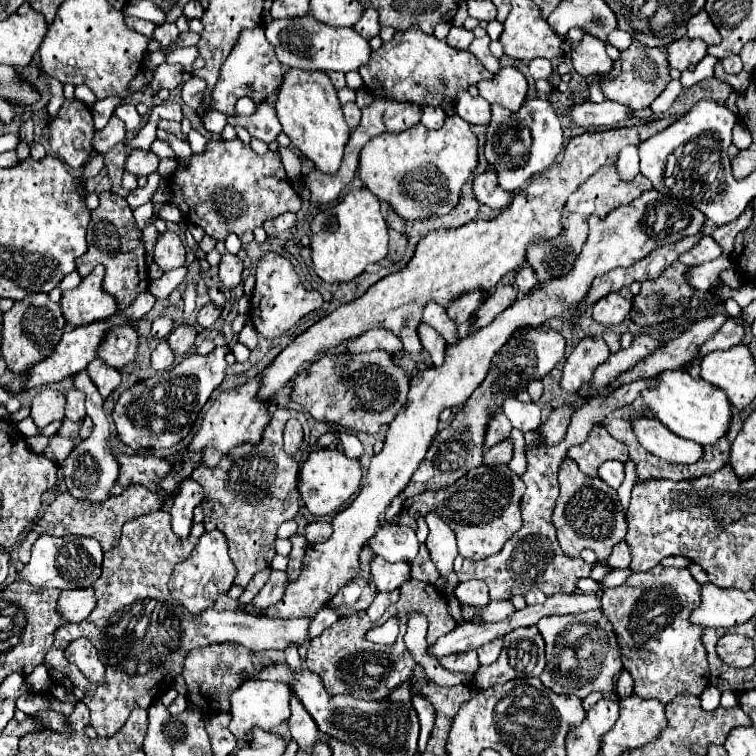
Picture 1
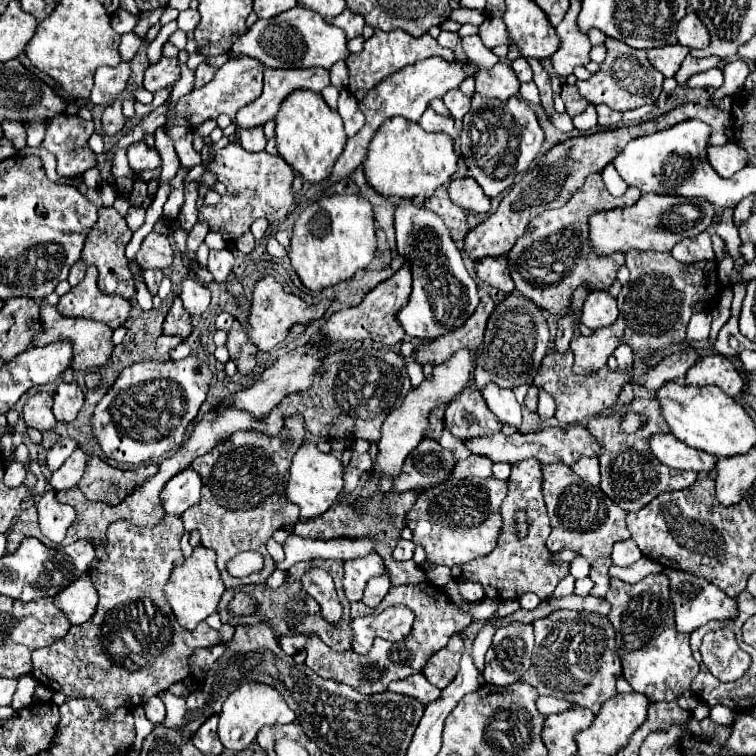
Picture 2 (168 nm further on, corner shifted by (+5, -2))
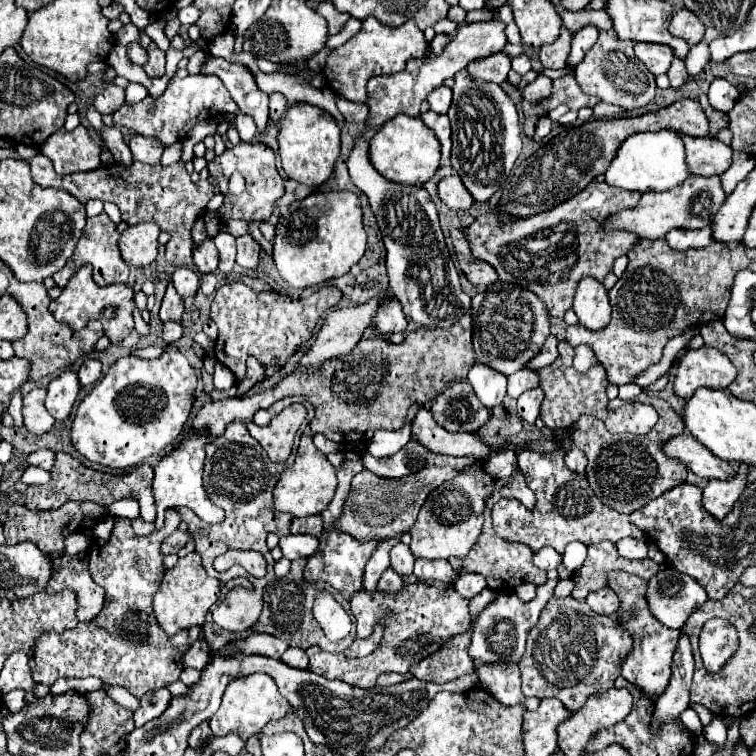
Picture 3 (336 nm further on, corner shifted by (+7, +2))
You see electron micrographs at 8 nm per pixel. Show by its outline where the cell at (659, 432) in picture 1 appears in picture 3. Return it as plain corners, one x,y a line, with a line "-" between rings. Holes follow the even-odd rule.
681,434
665,442
665,454
669,458
679,458
685,462
693,474
707,480
731,480
737,470
729,462
715,458
701,442
697,442
691,434

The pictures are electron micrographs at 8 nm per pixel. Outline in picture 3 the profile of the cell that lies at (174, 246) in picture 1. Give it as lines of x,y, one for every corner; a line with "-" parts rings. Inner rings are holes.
139,222
129,226
119,238
119,252
129,266
149,266
157,256
159,226
155,222

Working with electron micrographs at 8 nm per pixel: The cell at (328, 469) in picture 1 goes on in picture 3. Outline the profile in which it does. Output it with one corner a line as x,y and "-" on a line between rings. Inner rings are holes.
303,434
301,442
299,442
299,448
297,448
295,462
281,472
281,478
279,478
277,486
273,488
273,506
279,512
287,512
295,518
321,514
325,510
325,506
329,506
329,502
335,494
335,488
337,488
335,468
327,462
325,454
321,454
315,448
315,444
311,440
311,434

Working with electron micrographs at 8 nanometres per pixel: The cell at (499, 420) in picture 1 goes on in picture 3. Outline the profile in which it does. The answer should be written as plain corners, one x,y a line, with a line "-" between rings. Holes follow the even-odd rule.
453,382
437,394
431,414
449,432
475,432
491,418
491,412
481,406
469,382

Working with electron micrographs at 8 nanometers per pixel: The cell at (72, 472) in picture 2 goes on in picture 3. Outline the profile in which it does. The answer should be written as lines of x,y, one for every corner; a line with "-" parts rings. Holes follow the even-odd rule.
35,466
27,468
27,470
23,472
23,476
21,476
21,482
23,482
23,484
45,484
45,482
49,482
49,480
51,480
51,474
49,474
47,470
39,470
39,468
35,468

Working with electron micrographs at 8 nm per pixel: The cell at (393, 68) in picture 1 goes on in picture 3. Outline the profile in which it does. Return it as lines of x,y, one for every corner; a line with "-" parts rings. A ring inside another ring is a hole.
367,16
361,24
363,26
359,34
355,34
343,46
331,50
331,54
327,56
327,64
323,68
327,86
337,96
343,96
353,102
365,102
365,86
369,78
383,76
383,74
397,74
405,68
407,60
423,58
427,50
425,36
415,22
405,22
397,28
389,28
389,26
383,26
375,16

